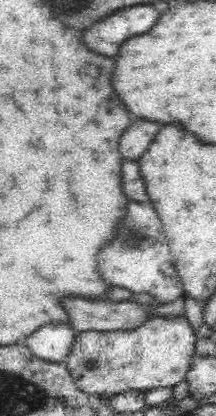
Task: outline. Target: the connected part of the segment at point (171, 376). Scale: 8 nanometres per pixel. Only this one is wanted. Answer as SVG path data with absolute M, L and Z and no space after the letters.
M152 317L149 321L127 331L85 331L76 333L73 348L67 356L66 367L77 388L95 400L99 397L111 397L117 393L131 390L151 391L155 388L174 387L186 380L195 352L196 325L189 324L187 318Z

